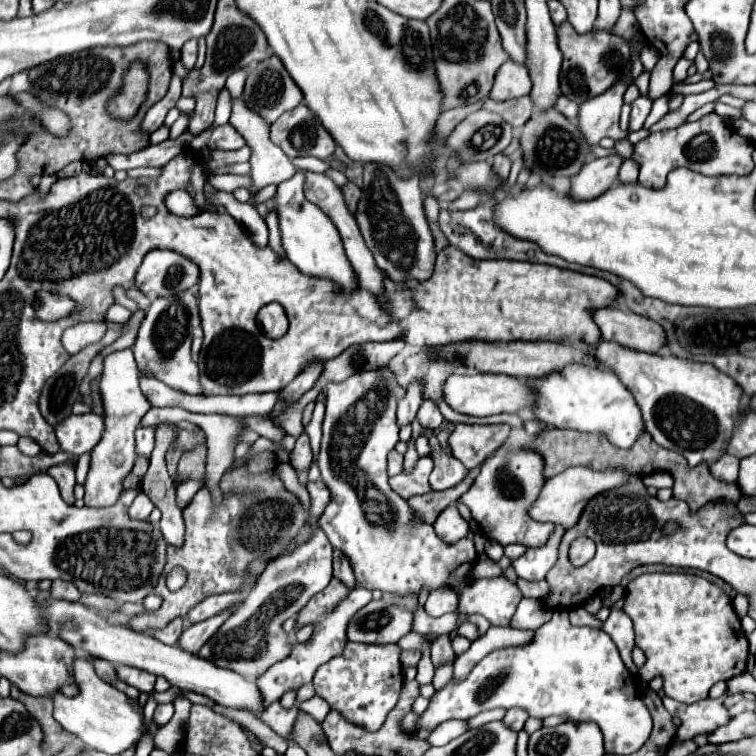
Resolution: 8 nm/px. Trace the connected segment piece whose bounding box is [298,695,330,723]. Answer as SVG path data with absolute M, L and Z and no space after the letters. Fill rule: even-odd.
M314 695L312 699L308 699L308 701L304 701L304 703L300 703L298 705L304 713L308 713L308 715L312 715L318 723L322 723L322 719L328 715L328 711L330 711L330 705L322 699L322 697L318 697L318 695Z

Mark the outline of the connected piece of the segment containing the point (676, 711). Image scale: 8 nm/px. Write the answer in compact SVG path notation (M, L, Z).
M727 691L719 698L702 699L692 705L678 703L670 697L664 697L664 707L668 713L676 719L680 719L680 727L676 731L676 739L694 739L700 733L712 733L714 729L726 725L730 721L730 713L726 709L724 702L727 697Z

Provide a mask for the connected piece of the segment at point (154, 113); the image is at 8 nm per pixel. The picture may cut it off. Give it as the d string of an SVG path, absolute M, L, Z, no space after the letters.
M174 75L174 77L172 77L172 83L170 83L170 89L168 89L168 93L164 95L164 99L160 99L160 101L146 113L146 117L142 119L142 131L152 133L152 131L156 131L156 129L164 123L166 113L176 105L176 101L178 101L178 97L180 97L180 89L182 89L182 81Z

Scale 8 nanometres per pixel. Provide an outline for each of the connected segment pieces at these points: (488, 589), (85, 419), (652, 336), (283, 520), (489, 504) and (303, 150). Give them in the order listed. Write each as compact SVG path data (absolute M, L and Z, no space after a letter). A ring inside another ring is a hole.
M506 575L480 579L462 589L458 613L480 613L492 625L508 625L520 599L520 589L516 587L516 583L506 579Z
M86 413L86 415L68 415L66 419L56 423L56 437L60 443L60 451L80 457L94 449L104 431L102 415Z
M606 307L594 311L594 321L600 327L604 341L614 341L628 349L658 353L668 345L662 325L636 313L624 313L616 307Z
M242 469L226 471L220 479L220 487L224 495L230 491L234 493L232 497L224 497L220 507L212 505L208 489L202 487L190 505L182 511L186 521L186 539L178 551L168 545L166 566L154 587L154 593L162 597L162 605L156 611L144 611L124 623L132 631L148 633L162 629L174 617L184 617L188 609L210 595L252 587L254 583L246 581L246 565L262 555L276 557L306 521L302 505L290 491L284 489L282 481L274 473L250 475ZM176 565L182 565L188 571L188 581L182 589L168 591L165 579L171 567Z
M496 449L492 457L488 457L480 465L480 473L474 479L472 487L458 499L470 511L474 521L482 527L484 535L498 541L500 545L520 543L526 547L544 545L552 533L552 523L538 523L530 519L528 507L538 499L538 491L542 491L542 483L546 481L544 475L542 455L530 449Z
M304 103L272 123L270 139L290 159L306 155L326 159L334 153L336 147L332 135L322 127L320 119Z

